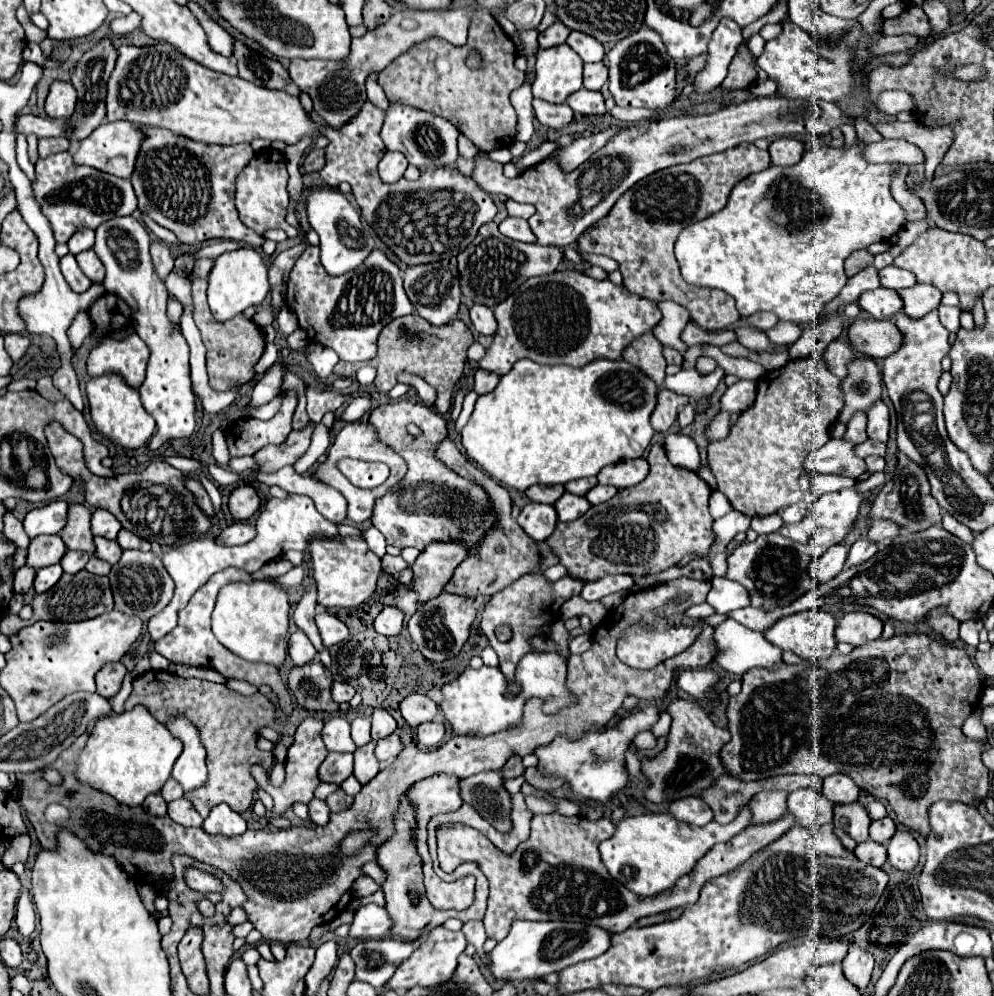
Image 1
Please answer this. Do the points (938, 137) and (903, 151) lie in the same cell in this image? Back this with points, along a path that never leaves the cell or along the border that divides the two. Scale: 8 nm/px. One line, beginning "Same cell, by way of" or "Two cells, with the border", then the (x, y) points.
Two cells, with the border (884, 139), (903, 139), (907, 142), (910, 142), (911, 144), (916, 144), (919, 148), (921, 148), (922, 153), (925, 155), (925, 162)

